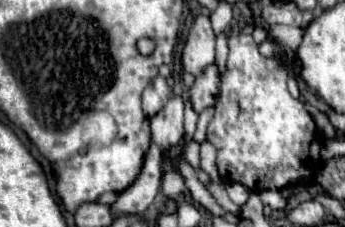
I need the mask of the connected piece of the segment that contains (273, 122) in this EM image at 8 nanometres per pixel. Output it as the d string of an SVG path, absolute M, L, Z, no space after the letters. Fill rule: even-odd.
M239 34L239 36L231 36L229 38L229 58L227 58L227 66L225 66L223 80L221 80L221 98L219 98L219 102L215 106L215 116L213 116L213 120L209 122L209 128L207 128L207 142L211 142L217 148L217 170L219 170L219 176L225 182L241 182L253 192L283 190L285 186L291 186L291 184L295 184L299 180L309 184L309 180L315 174L315 164L319 162L319 148L321 148L321 136L317 132L317 126L315 126L313 118L309 116L309 112L305 110L305 106L299 100L291 98L291 94L287 90L287 70L285 70L285 66L279 60L275 60L275 58L263 58L259 54L257 44L253 42L253 36L249 36L249 34Z

